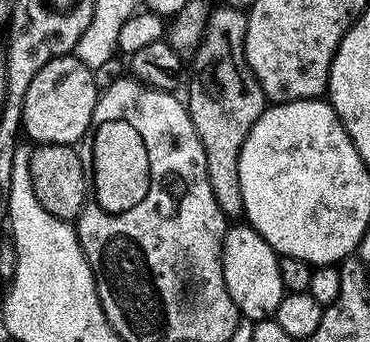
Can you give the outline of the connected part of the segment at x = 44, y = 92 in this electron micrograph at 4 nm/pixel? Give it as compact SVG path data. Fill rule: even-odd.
M74 54L59 56L38 74L34 74L34 82L30 82L30 90L26 90L24 99L23 135L36 140L37 145L66 144L79 145L79 140L89 135L92 128L92 115L98 95L93 69L86 67Z

